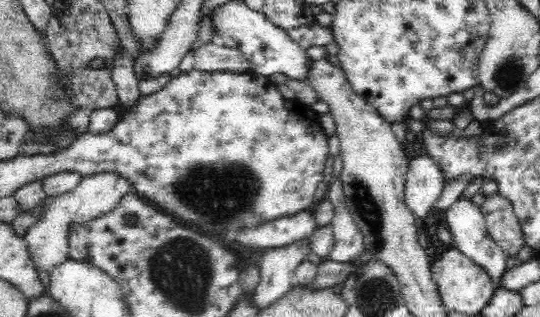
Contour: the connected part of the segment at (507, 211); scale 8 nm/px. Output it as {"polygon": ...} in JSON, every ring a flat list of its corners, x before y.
{"polygon":[[496,192,485,199,481,211,490,237,504,250,506,257,516,257,518,249,524,245,524,240,512,202]]}

